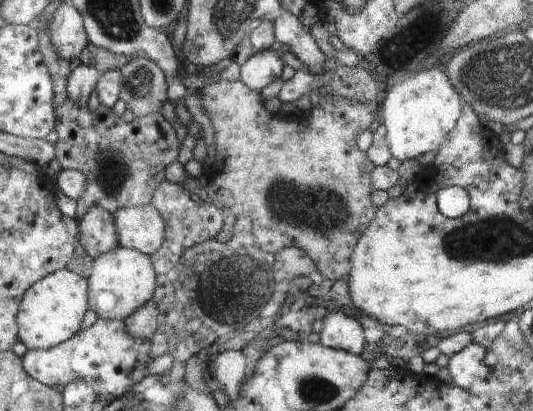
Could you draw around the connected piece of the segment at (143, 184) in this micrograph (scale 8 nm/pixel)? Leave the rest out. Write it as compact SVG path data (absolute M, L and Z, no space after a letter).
M69 98L57 108L57 133L58 140L54 144L55 158L61 164L62 169L82 171L88 179L86 193L77 200L75 217L77 223L89 210L97 206L112 214L125 206L147 206L151 203L157 187L161 187L161 183L167 181L166 167L177 159L177 151L179 151L171 122L161 114L135 117L133 121L126 123L122 116L118 117L112 108L103 104L92 112L87 106L78 106Z

